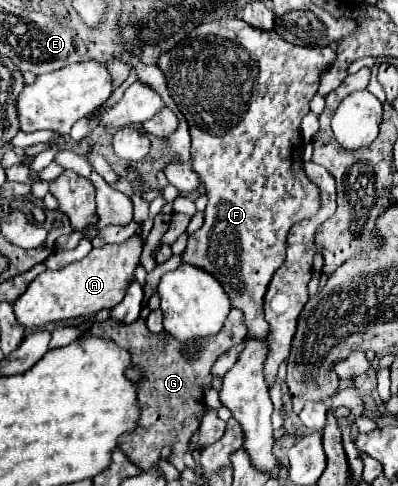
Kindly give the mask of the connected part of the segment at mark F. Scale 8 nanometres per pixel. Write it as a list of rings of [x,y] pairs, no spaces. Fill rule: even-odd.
[[[223,16],[221,20],[209,22],[209,24],[201,24],[197,26],[189,38],[181,40],[177,46],[173,46],[173,50],[165,52],[159,58],[159,68],[165,74],[167,86],[169,86],[169,94],[173,96],[175,104],[179,106],[179,110],[185,114],[187,124],[189,124],[189,132],[191,132],[191,162],[193,168],[197,170],[197,174],[201,176],[203,184],[205,184],[205,194],[209,198],[209,204],[205,208],[205,222],[203,226],[187,240],[187,248],[183,250],[181,262],[183,264],[191,264],[197,268],[207,270],[213,278],[217,278],[221,282],[221,286],[225,288],[225,292],[229,292],[229,300],[231,300],[231,308],[239,308],[245,316],[245,324],[247,324],[247,336],[245,340],[255,340],[255,338],[265,338],[265,334],[269,332],[269,326],[263,318],[263,296],[267,290],[267,284],[271,280],[271,276],[275,274],[275,270],[283,264],[285,260],[285,238],[287,232],[291,230],[293,224],[317,214],[317,208],[321,206],[321,194],[317,190],[317,186],[313,186],[313,182],[309,182],[309,176],[303,170],[303,160],[301,160],[301,152],[303,152],[303,138],[301,138],[301,118],[309,112],[309,102],[317,92],[319,86],[319,74],[325,66],[329,66],[335,60],[335,52],[325,46],[325,48],[303,48],[303,46],[295,46],[285,42],[283,38],[279,38],[275,32],[265,32],[259,30],[243,20],[231,20],[229,16]]]

